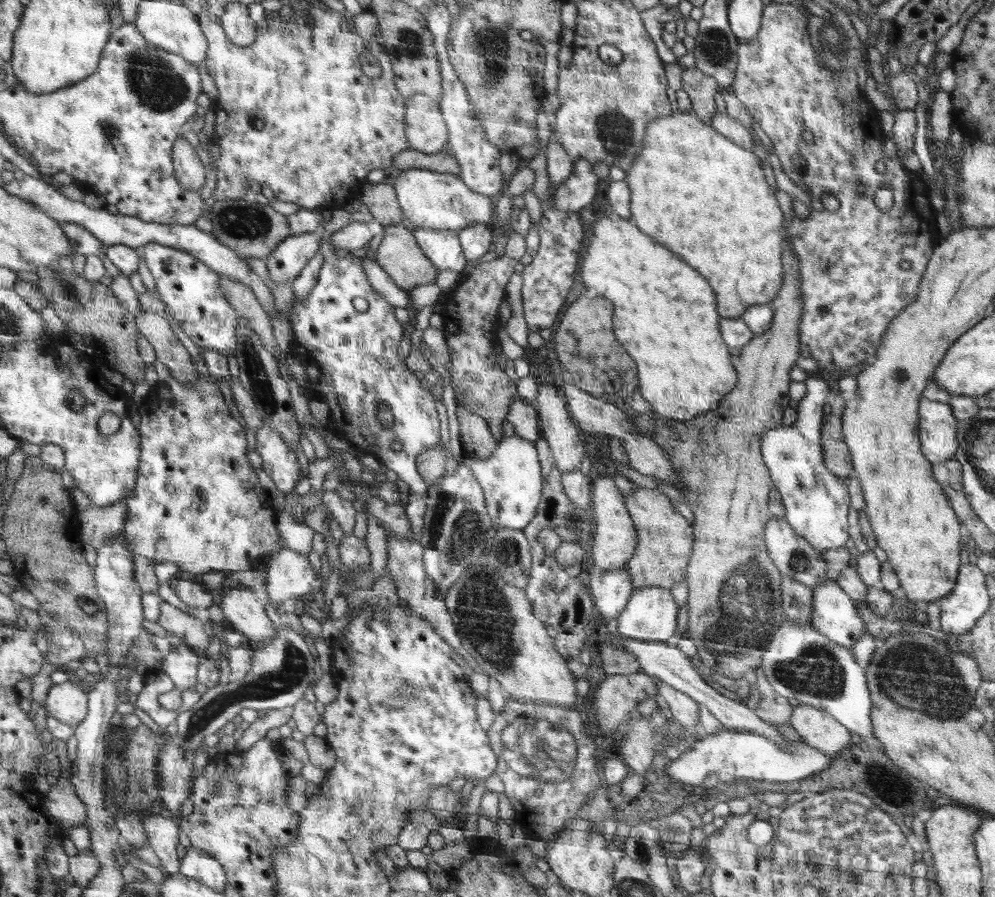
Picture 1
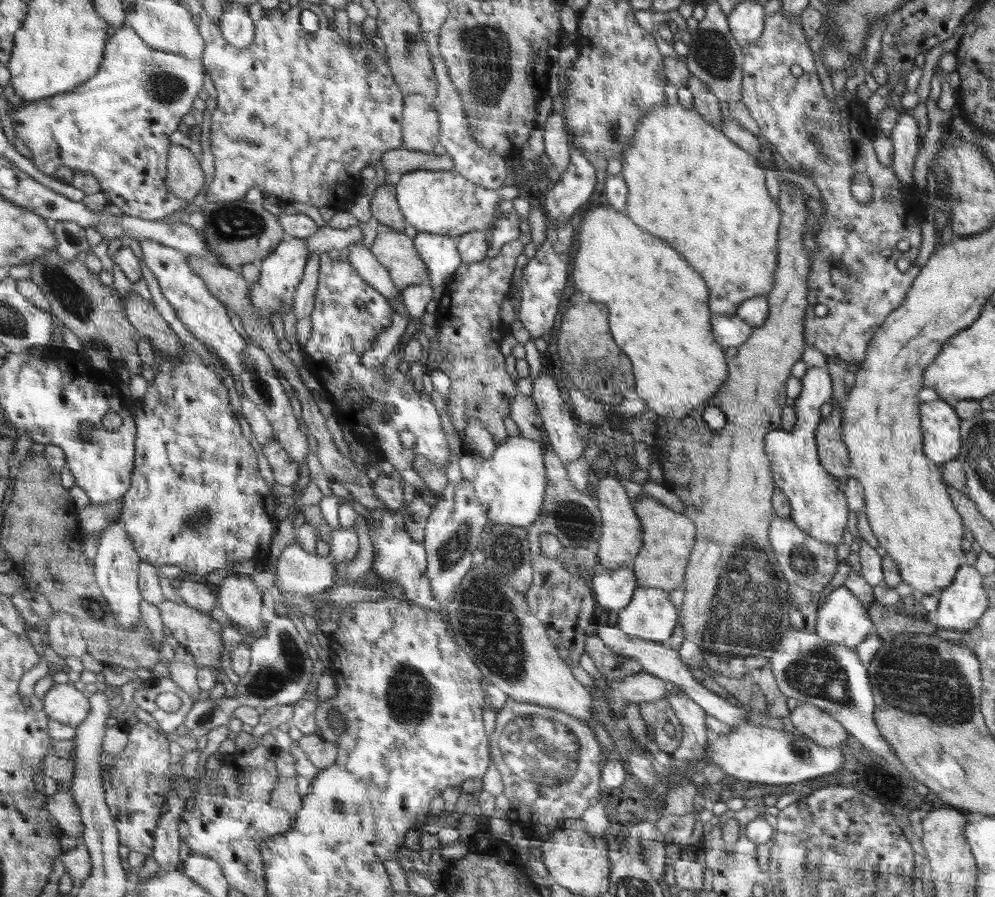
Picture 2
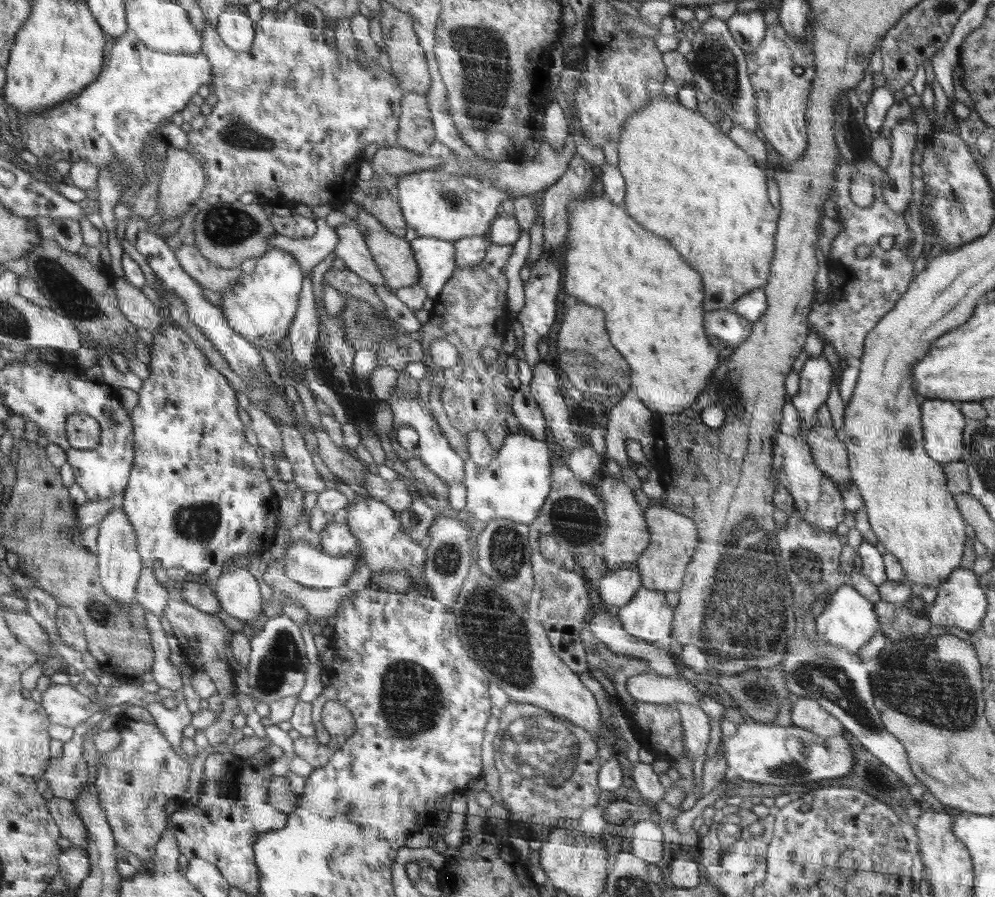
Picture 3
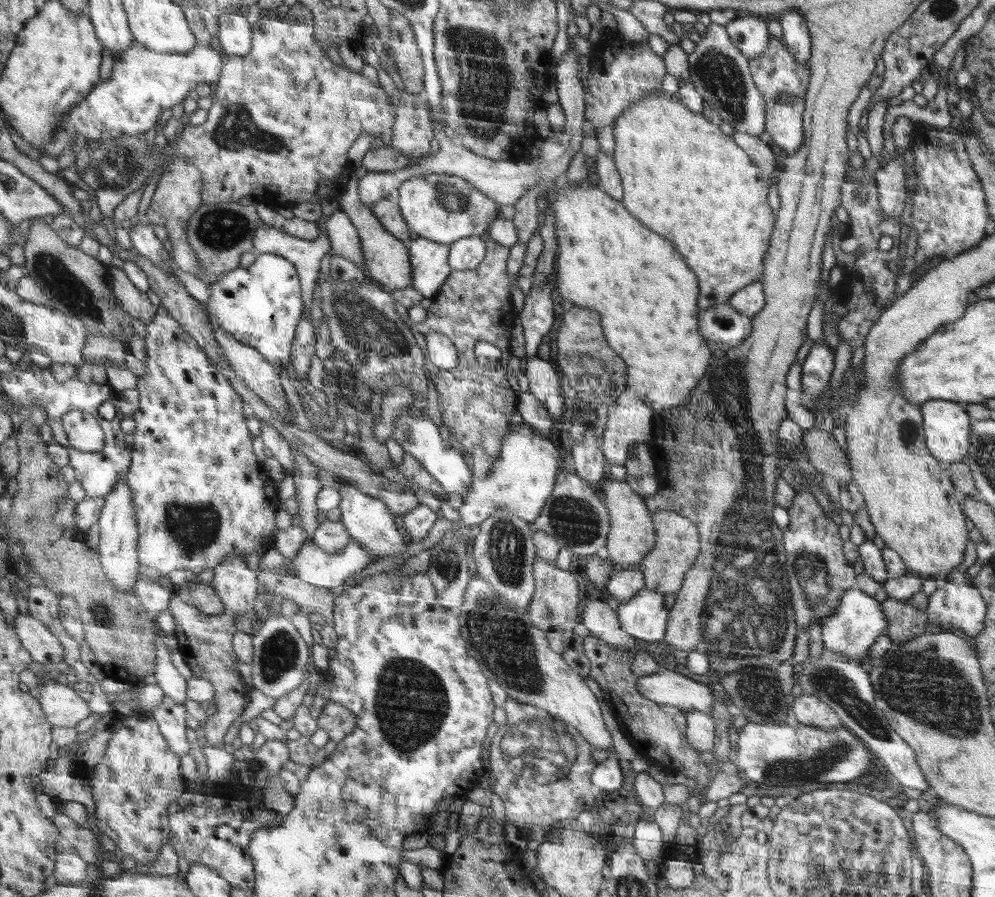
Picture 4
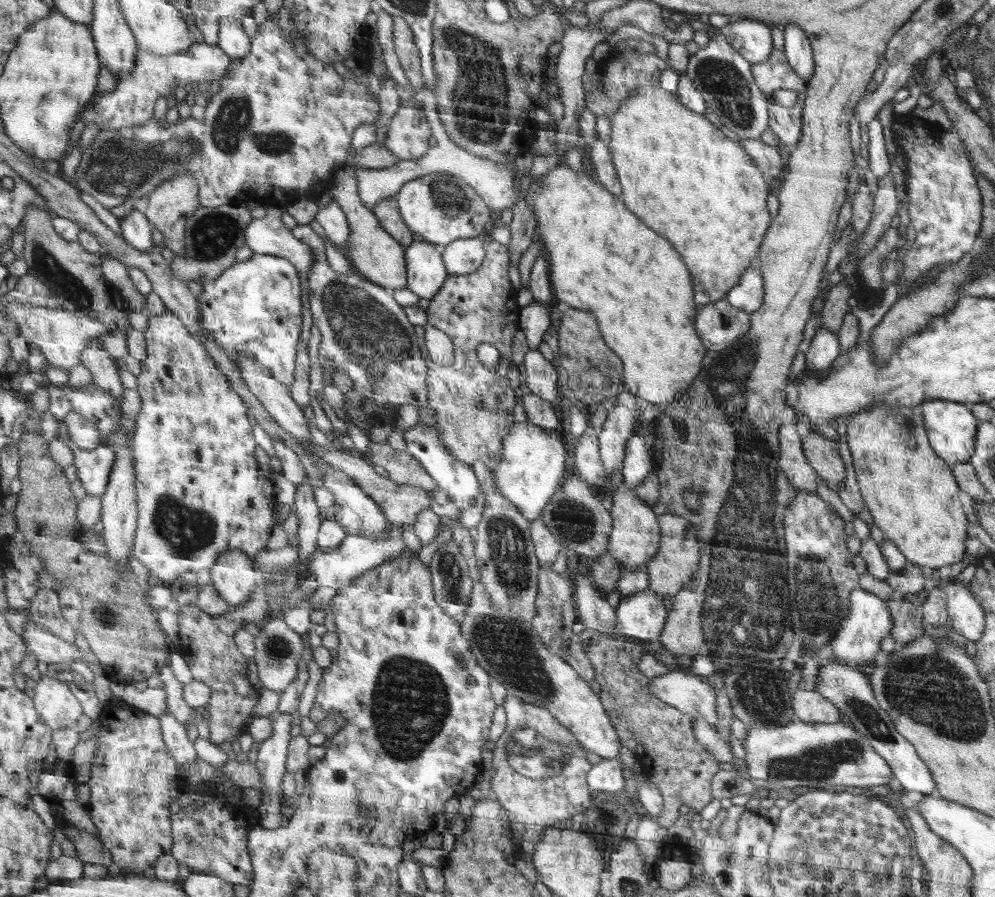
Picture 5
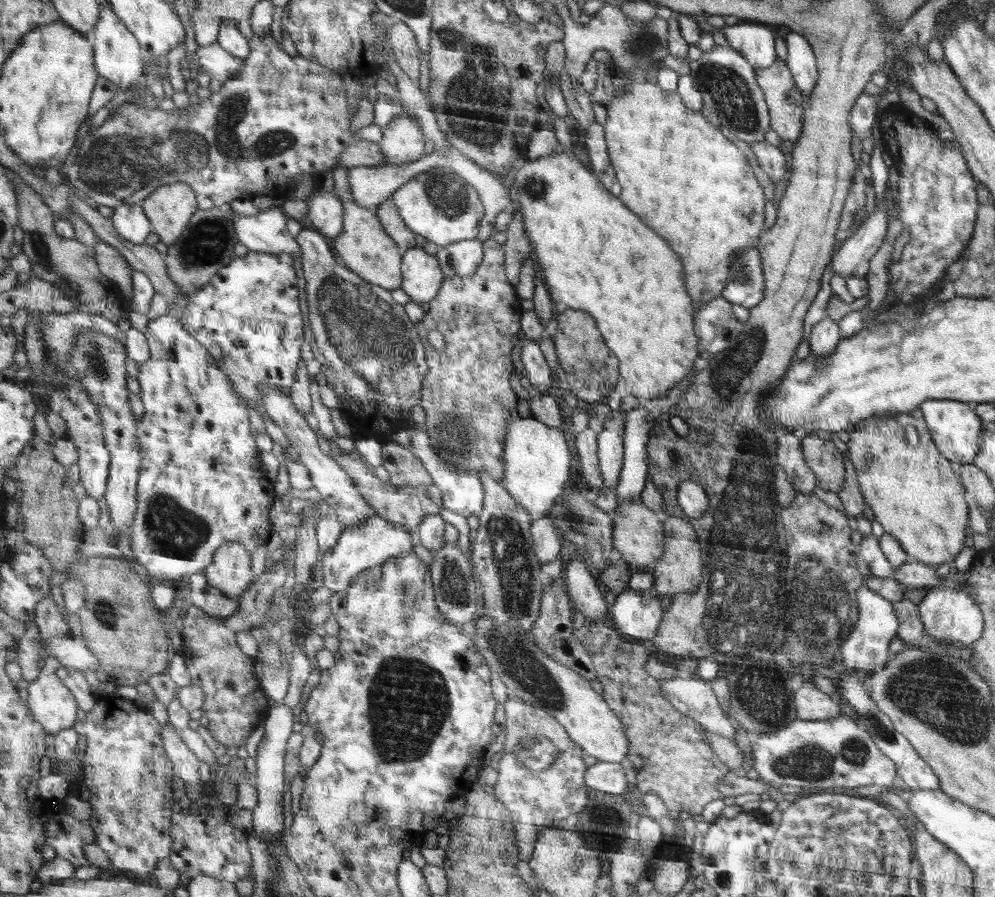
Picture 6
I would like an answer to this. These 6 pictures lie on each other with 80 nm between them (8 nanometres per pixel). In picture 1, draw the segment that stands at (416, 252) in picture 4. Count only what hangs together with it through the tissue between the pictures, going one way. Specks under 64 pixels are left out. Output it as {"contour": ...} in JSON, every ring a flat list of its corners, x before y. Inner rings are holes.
{"contour":[[412,227,412,232,439,273,442,270,456,270,459,273,464,271,467,260,457,232,418,227]]}

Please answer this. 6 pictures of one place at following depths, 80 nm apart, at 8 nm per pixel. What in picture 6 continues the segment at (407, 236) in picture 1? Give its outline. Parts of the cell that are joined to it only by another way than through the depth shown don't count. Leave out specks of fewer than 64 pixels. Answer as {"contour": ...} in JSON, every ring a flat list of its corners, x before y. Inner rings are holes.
{"contour":[[338,167,332,170,334,179,333,192,337,194,343,204,342,233,334,239,334,250,338,252,339,258,346,267,353,269,359,277,365,278,372,284,380,285,382,288,400,289,403,286,403,272,400,272,400,248,396,241,385,232,380,218,373,209,364,208,355,203,351,195,351,184,348,178,348,169]]}

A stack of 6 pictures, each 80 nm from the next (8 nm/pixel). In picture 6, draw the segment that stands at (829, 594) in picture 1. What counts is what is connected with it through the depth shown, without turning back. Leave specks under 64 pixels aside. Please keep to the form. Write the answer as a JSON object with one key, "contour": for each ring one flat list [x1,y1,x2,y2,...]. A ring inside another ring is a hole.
{"contour":[[863,586,857,592,857,604,860,605,860,616,854,623,853,630,849,632,844,643,841,644,842,668,848,670,879,671,890,660,890,641,896,642,899,627,898,617,894,614,893,603,882,598,877,592]]}

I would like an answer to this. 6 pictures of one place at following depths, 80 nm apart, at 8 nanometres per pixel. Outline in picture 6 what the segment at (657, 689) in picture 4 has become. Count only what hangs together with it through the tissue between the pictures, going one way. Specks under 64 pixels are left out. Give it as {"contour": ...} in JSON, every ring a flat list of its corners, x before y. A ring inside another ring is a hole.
{"contour":[[694,674,688,678,676,675,661,684,661,692,674,709,697,720,706,731,721,734,735,742,738,724,722,711,711,681]]}

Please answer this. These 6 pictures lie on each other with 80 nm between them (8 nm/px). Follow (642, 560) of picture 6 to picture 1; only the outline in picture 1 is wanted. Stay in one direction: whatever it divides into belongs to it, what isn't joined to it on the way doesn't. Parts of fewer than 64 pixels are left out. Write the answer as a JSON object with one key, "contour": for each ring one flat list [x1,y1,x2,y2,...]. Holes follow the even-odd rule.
{"contour":[[601,475,594,481,594,490,591,492,591,508,596,521,596,532,592,543,587,544,592,564,596,571,618,571,625,569,628,560,631,560,639,543,639,535,629,508,624,505,624,497,619,492,610,476]]}

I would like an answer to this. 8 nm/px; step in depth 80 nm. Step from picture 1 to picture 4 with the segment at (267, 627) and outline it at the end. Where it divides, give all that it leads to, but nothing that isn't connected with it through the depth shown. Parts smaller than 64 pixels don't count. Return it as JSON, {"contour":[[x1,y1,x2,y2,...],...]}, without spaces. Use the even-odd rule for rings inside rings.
{"contour":[[240,554,229,556,215,570,212,584,218,591,226,611,246,614,254,610,258,594,256,571,250,570]]}

